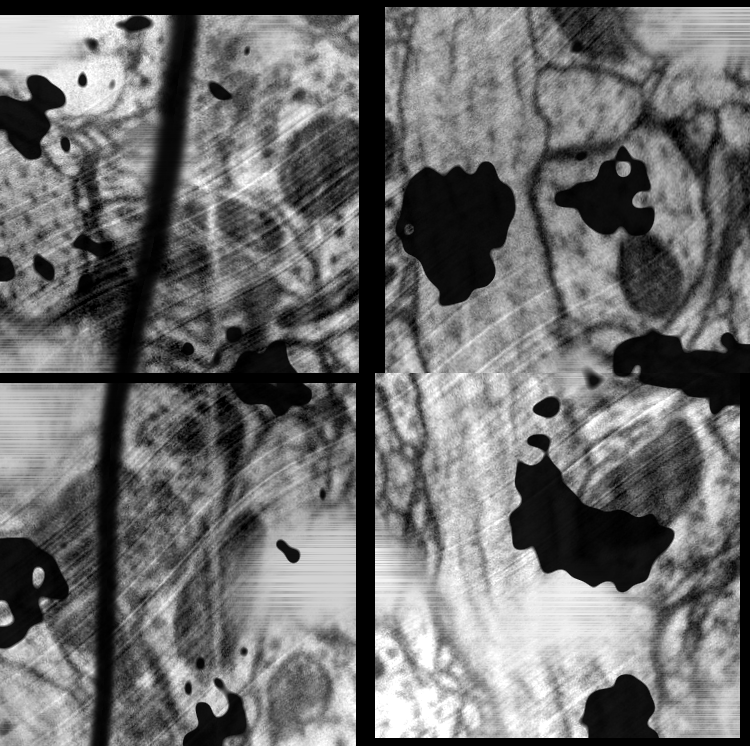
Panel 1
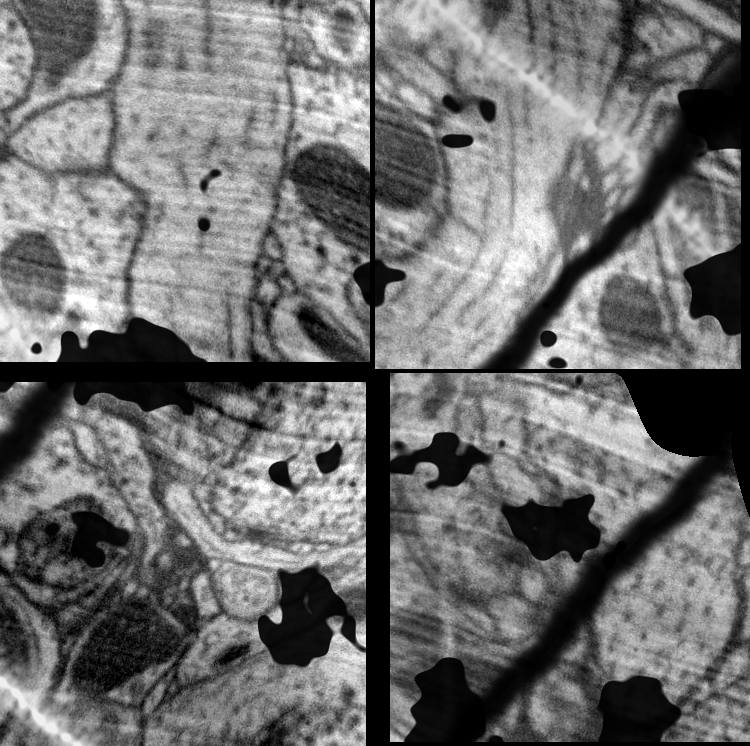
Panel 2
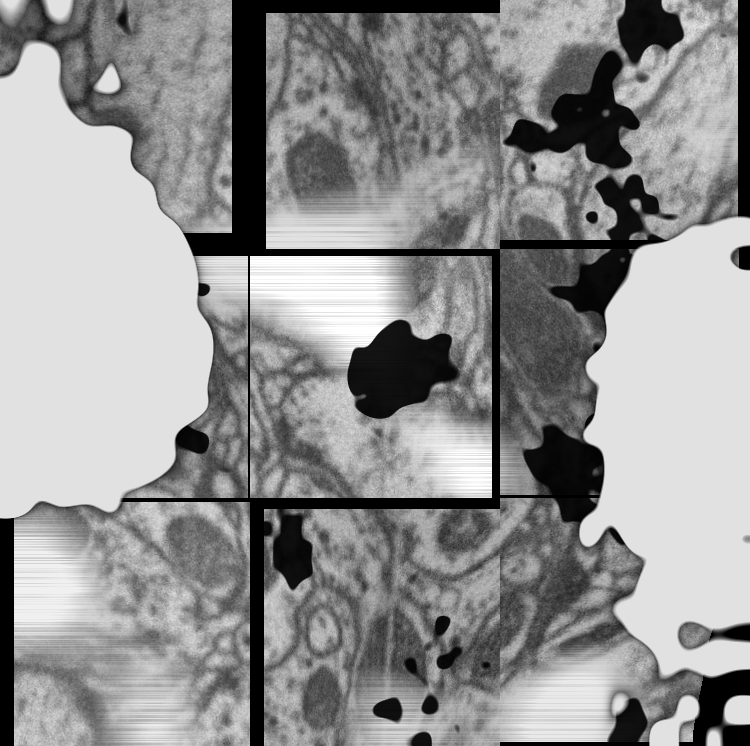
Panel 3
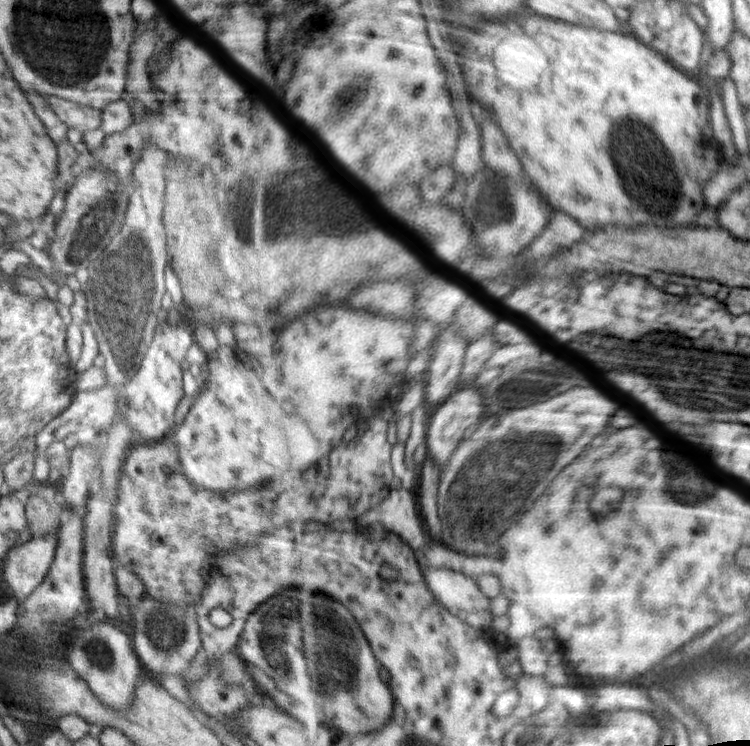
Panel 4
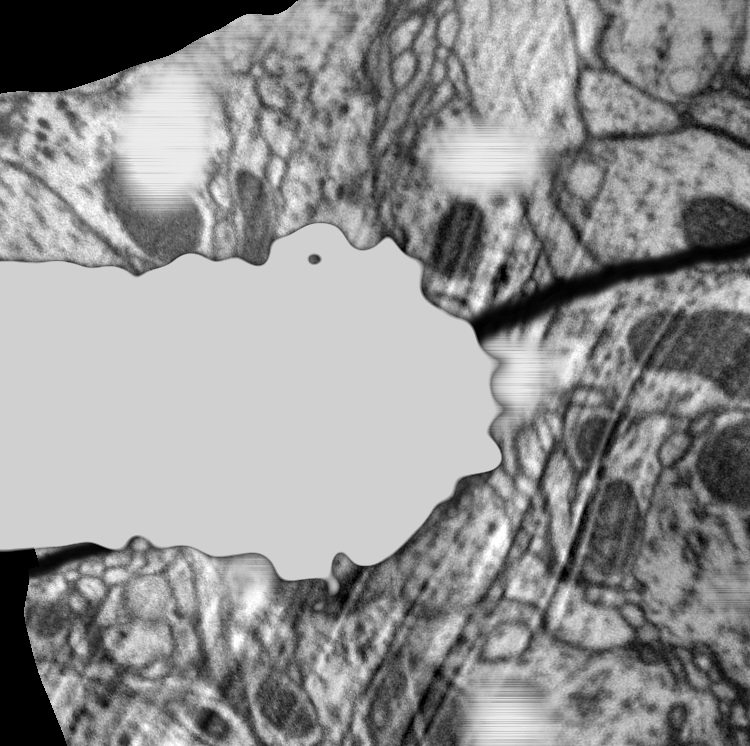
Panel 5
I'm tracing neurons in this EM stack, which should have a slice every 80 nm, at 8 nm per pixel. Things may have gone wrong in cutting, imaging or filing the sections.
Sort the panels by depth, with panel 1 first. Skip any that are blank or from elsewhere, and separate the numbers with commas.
1, 2, 3, 5, 4

